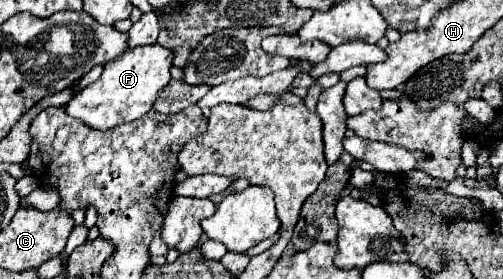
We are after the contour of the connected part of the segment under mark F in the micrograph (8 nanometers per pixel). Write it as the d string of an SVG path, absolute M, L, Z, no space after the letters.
M157 43L153 45L143 45L143 47L133 47L129 49L123 57L109 61L103 69L103 75L79 91L65 111L81 119L85 125L93 129L111 129L129 121L135 121L137 117L143 117L155 103L159 91L171 81L171 67L173 67L173 51L165 49Z

